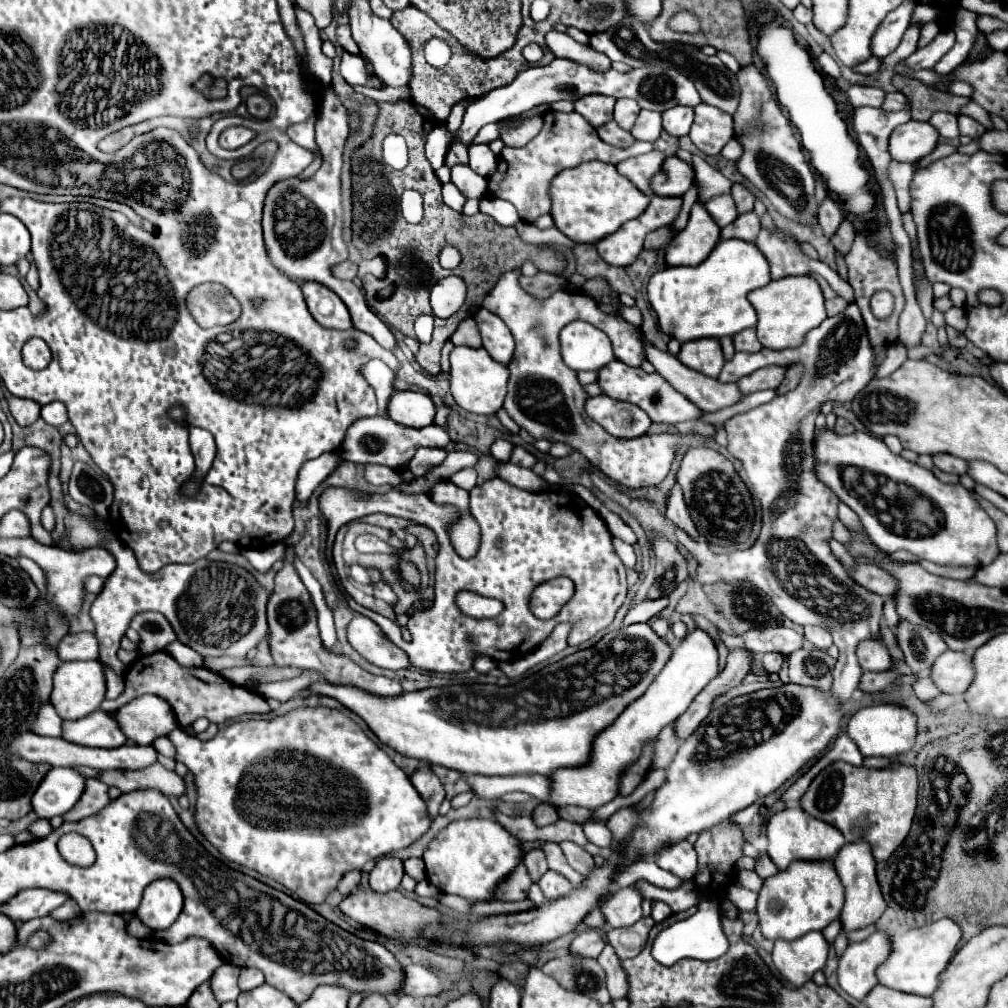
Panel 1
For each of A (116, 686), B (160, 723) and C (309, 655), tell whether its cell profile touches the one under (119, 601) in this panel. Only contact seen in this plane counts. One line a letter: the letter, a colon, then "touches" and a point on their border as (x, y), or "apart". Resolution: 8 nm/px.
A: touches (114, 670)
B: apart
C: touches (266, 616)

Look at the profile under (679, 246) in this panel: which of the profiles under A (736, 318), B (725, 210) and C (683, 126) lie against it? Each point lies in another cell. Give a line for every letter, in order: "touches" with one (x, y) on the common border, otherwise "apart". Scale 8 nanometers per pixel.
A: touches (696, 264)
B: touches (711, 216)
C: apart

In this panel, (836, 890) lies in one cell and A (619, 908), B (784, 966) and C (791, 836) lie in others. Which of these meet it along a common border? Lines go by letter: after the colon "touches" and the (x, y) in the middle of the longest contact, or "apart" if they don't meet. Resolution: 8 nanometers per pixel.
A: apart
B: touches (798, 937)
C: touches (804, 860)

